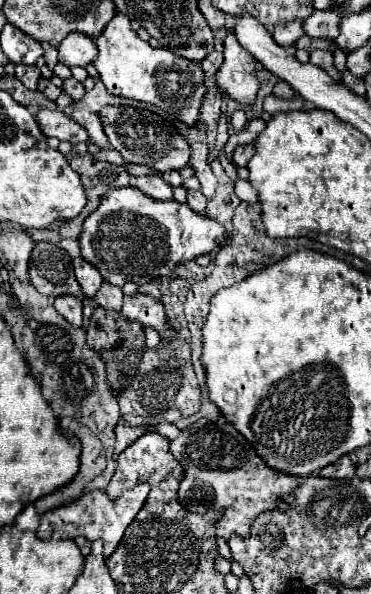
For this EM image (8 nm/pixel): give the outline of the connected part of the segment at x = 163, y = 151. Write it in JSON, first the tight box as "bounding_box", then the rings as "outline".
{"bounding_box":[100,105,190,173],"outline":[[[106,105],[100,111],[100,121],[104,125],[104,133],[110,145],[124,157],[128,163],[138,163],[152,167],[160,173],[188,167],[190,161],[190,145],[184,135],[176,131],[176,127],[164,117],[130,105]]]}

